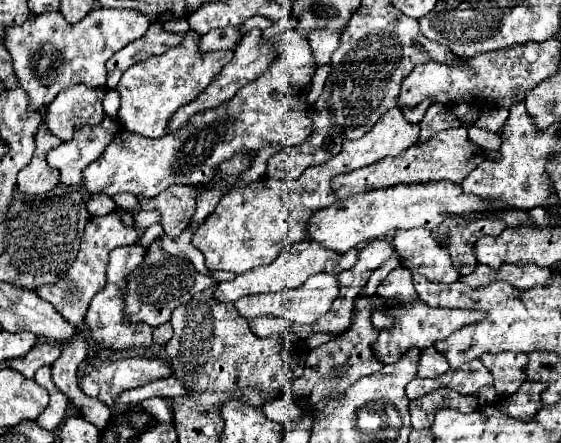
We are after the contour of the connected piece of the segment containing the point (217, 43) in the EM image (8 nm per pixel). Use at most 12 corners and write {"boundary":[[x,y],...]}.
{"boundary":[[236,28],[210,30],[200,42],[202,52],[236,48]]}

